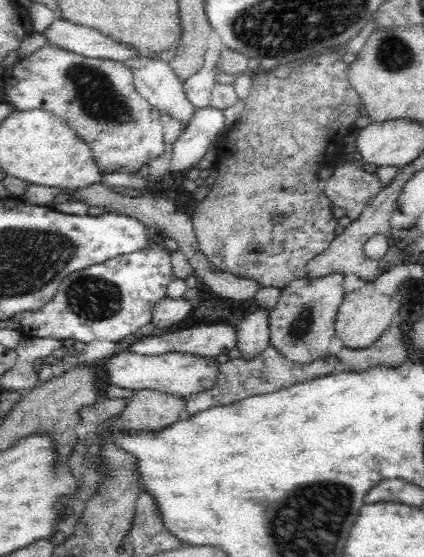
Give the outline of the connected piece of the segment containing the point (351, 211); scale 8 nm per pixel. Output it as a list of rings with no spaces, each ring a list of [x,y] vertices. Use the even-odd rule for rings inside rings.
[[[349,161],[337,163],[324,183],[326,198],[334,206],[344,209],[345,216],[352,222],[360,217],[368,202],[383,189],[376,175],[368,174],[361,165]]]

